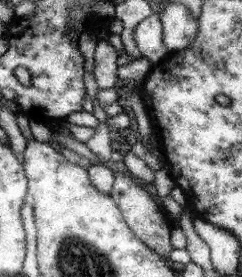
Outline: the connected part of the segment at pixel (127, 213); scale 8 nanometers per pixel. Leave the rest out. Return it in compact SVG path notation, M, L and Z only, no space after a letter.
M113 173L112 189L110 190L112 201L122 214L122 219L131 233L148 249L162 258L168 258L170 251L170 232L174 229L172 221L168 218L168 213L161 205L154 203L152 197L142 188L142 185L129 175Z

